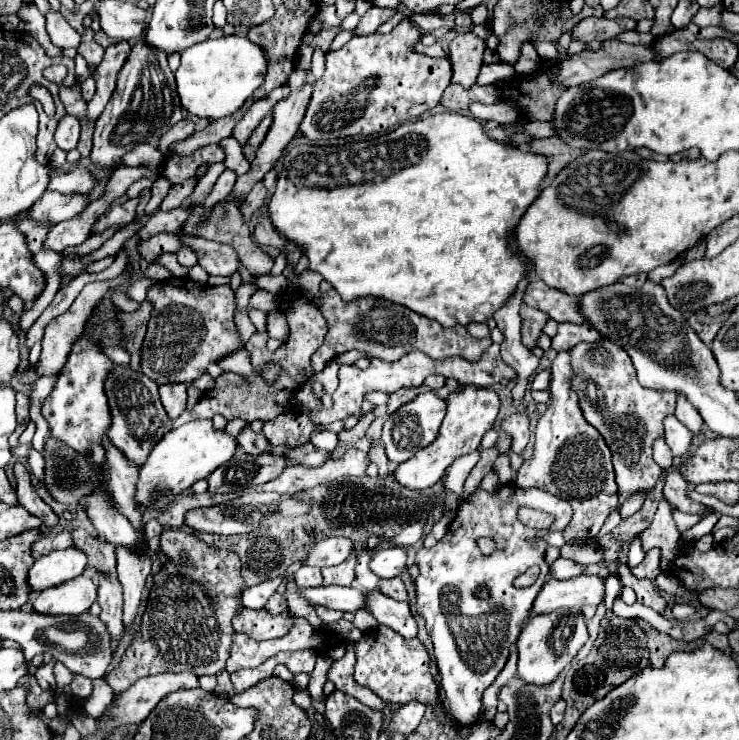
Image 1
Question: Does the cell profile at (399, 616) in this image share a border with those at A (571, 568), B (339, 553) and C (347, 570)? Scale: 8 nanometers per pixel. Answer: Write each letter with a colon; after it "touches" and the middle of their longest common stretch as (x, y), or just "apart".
A: apart
B: apart
C: apart

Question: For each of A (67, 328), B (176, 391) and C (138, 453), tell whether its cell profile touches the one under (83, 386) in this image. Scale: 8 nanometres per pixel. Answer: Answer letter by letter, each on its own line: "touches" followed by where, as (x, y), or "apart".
A: touches (68, 353)
B: apart
C: touches (106, 400)

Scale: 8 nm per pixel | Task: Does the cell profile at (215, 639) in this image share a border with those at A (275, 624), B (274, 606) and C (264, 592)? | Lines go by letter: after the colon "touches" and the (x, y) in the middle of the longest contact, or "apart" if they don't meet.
A: touches (232, 618)
B: apart
C: touches (241, 598)

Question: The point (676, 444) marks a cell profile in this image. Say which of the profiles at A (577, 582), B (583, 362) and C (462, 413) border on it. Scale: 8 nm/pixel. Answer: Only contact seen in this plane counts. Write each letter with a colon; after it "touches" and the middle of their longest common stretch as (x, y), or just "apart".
A: apart
B: touches (663, 424)
C: apart

